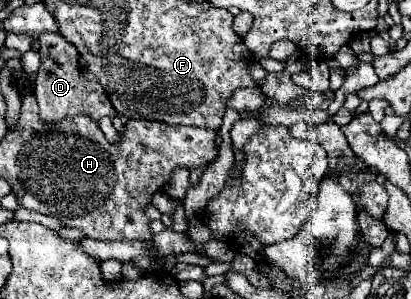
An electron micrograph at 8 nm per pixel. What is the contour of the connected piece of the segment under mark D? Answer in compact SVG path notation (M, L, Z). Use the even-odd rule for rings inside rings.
M49 32L43 34L39 42L41 42L39 48L41 66L35 78L35 98L39 102L39 114L45 124L69 116L89 116L95 122L99 122L103 116L109 118L117 116L107 92L101 88L95 74L89 72L85 60L79 56L75 46L65 42L59 34Z

